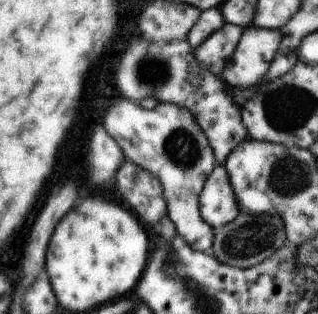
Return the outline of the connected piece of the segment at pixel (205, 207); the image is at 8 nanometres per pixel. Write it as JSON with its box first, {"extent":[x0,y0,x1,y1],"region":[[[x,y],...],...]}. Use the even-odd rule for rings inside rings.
{"extent":[198,165,240,229],"region":[[[223,165],[215,166],[198,196],[201,217],[214,229],[227,225],[240,214],[240,206]]]}

